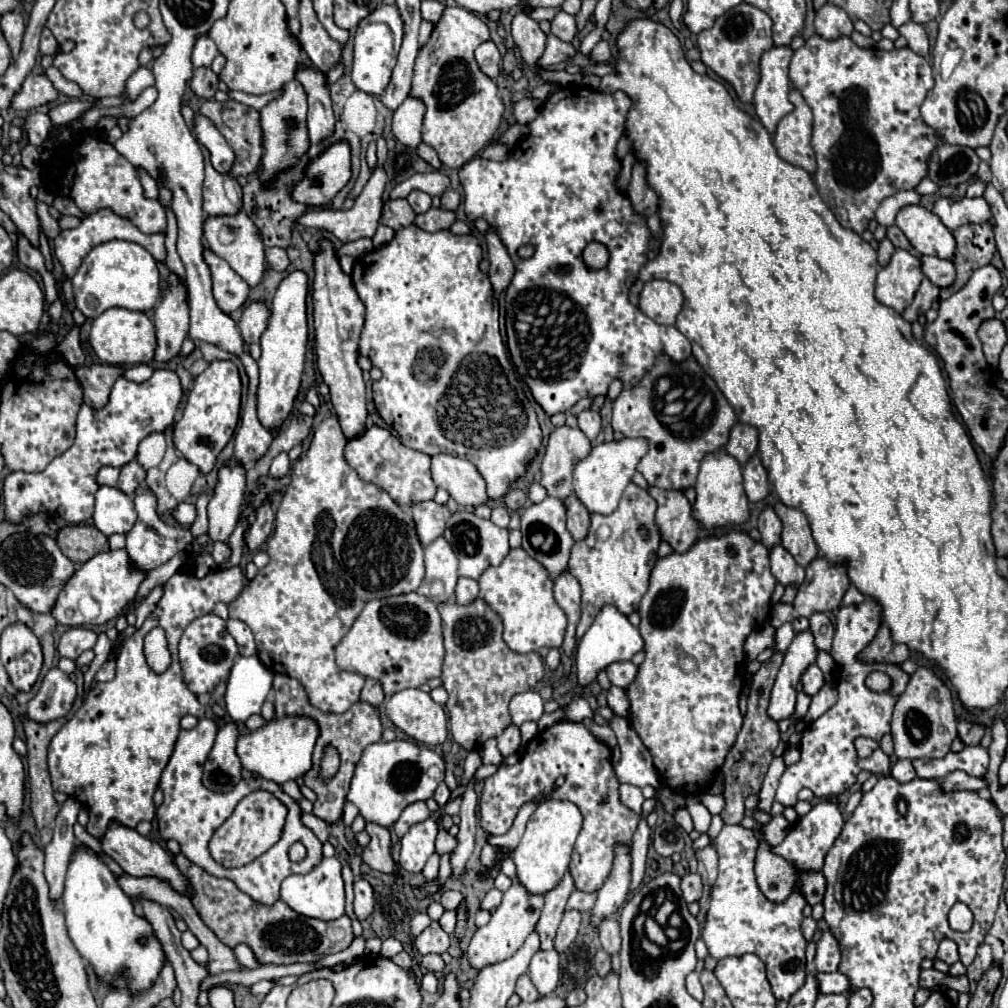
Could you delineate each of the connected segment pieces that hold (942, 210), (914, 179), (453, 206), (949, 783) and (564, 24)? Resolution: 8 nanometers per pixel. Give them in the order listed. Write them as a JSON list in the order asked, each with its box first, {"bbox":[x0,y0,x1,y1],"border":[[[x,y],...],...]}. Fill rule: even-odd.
[{"bbox":[933,198,991,230],"border":[[[939,198],[933,204],[933,212],[949,230],[991,220],[991,208],[983,198]]]},{"bbox":[789,34,939,234],"border":[[[815,34],[793,54],[789,78],[813,110],[811,148],[817,160],[815,186],[839,224],[863,234],[885,198],[901,190],[915,190],[927,176],[927,162],[933,148],[939,144],[939,136],[921,120],[919,108],[933,88],[933,70],[929,62],[911,48],[885,52],[877,48],[859,48],[847,36],[829,42]]]},{"bbox":[441,188,461,210],"border":[[[451,188],[441,194],[441,206],[443,206],[445,210],[457,210],[459,200],[461,200],[459,192],[455,192],[455,190],[451,190]]]},{"bbox":[939,770,985,792],"border":[[[955,770],[955,772],[949,772],[947,776],[943,776],[939,780],[939,786],[943,792],[953,792],[953,790],[979,790],[979,788],[985,788],[985,780],[983,778],[975,778],[975,776],[969,776],[961,770]]]},{"bbox":[551,12,577,42],"border":[[[559,12],[551,22],[551,34],[555,34],[563,42],[571,42],[577,36],[577,24],[575,18],[567,12]]]}]

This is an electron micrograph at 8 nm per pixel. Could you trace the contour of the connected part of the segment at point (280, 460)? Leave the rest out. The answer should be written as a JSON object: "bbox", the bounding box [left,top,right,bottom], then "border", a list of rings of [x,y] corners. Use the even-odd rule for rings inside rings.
{"bbox":[269,452,290,479],"border":[[[282,452],[276,456],[269,468],[269,477],[277,479],[286,475],[290,470],[290,459],[288,453]]]}

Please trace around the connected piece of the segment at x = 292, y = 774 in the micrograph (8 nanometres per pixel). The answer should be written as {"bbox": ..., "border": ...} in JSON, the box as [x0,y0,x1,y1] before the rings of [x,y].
{"bbox":[237,716,317,784],"border":[[[285,716],[261,726],[255,732],[249,732],[237,740],[237,756],[241,766],[249,772],[255,772],[267,780],[283,784],[287,780],[301,778],[311,768],[311,752],[317,740],[317,724],[305,720],[303,716]]]}

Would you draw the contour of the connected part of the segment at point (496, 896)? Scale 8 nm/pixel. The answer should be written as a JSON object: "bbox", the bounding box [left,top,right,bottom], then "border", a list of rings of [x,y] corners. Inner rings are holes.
{"bbox":[481,888,501,912],"border":[[[493,888],[491,892],[487,892],[487,896],[481,900],[481,908],[489,910],[489,912],[495,910],[499,904],[501,904],[501,892],[497,888]]]}

